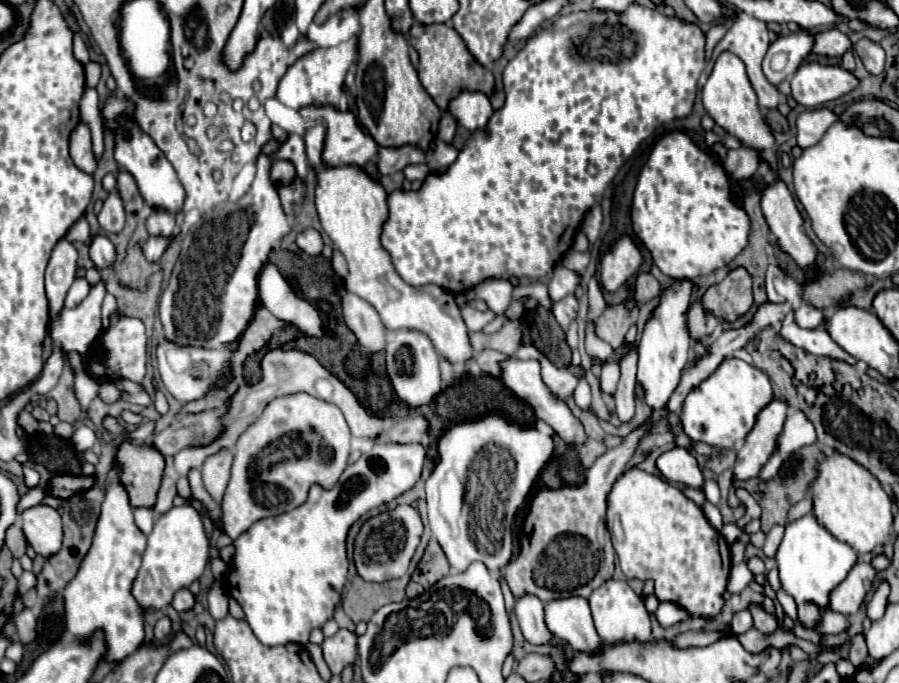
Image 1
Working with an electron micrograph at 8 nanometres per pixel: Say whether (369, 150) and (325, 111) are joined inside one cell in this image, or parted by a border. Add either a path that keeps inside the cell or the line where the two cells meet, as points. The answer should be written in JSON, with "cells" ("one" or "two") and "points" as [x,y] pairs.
{"cells":"one","points":[[348,156],[335,133]]}

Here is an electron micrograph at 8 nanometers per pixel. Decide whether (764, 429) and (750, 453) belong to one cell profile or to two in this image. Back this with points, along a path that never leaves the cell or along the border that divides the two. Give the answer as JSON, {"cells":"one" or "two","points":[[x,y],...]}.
{"cells":"one","points":[[759,443]]}

